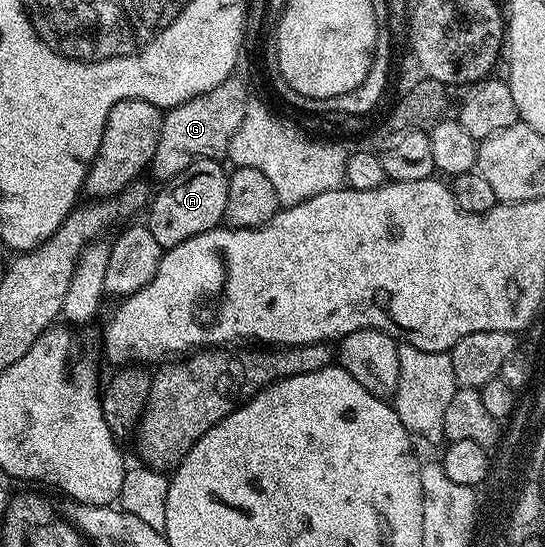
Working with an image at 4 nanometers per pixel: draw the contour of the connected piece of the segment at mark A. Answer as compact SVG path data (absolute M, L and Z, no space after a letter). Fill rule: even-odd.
M198 160L189 165L181 174L177 174L173 179L166 181L160 187L163 189L156 196L154 193L149 204L151 213L145 217L145 223L147 229L153 234L153 238L157 238L157 242L164 250L177 246L197 234L205 234L224 223L225 201L229 198L229 182L227 181L229 172L228 169L223 169L223 166L218 160Z

